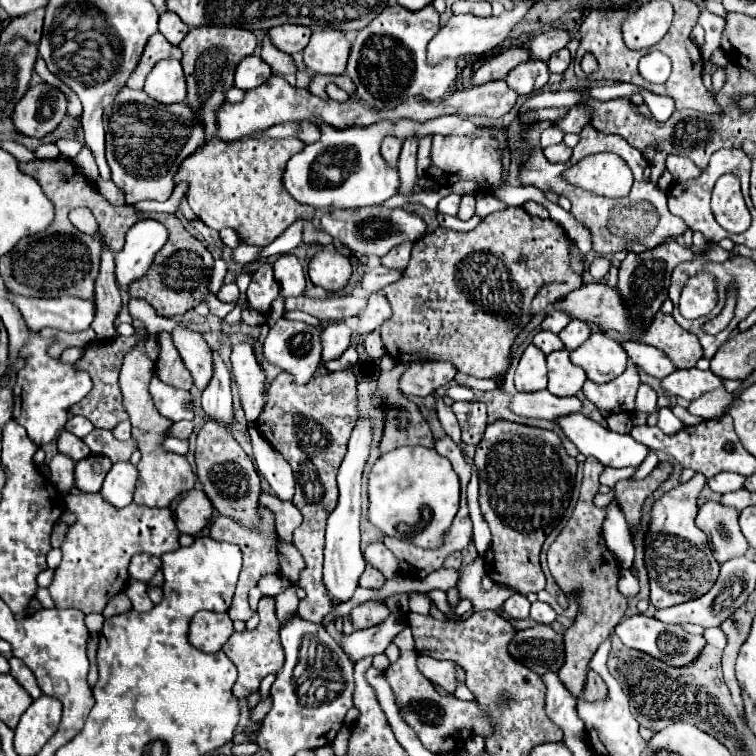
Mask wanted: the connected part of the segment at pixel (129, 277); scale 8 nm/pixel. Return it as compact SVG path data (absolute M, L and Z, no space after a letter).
M140 219L138 223L134 223L130 227L130 231L126 233L124 249L114 255L116 257L116 281L118 281L118 285L126 287L132 281L140 279L144 275L144 271L148 271L156 251L166 243L166 239L168 239L168 229L160 221L156 221L156 219Z

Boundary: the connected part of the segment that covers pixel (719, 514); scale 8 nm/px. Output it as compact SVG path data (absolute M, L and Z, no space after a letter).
M708 501L700 507L696 525L706 533L708 545L718 563L746 553L748 543L738 525L738 511L716 501Z

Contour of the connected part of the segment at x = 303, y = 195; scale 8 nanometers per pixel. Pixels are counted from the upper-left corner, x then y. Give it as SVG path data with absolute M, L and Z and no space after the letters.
M448 115L432 121L378 121L368 127L348 127L348 129L334 129L330 125L322 127L322 137L318 143L306 145L300 153L292 155L286 163L282 181L286 191L298 201L320 207L366 207L378 205L392 195L396 195L398 175L396 169L388 167L380 155L380 143L386 135L394 135L398 139L416 137L422 139L430 133L444 133L444 135L468 135L476 127L470 119L462 115Z

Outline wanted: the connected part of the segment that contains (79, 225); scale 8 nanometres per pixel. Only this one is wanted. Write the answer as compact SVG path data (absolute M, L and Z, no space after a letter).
M84 213L84 215L70 215L70 221L76 229L80 229L82 233L88 233L88 235L96 235L98 233L98 223L94 219L94 215L90 213Z

